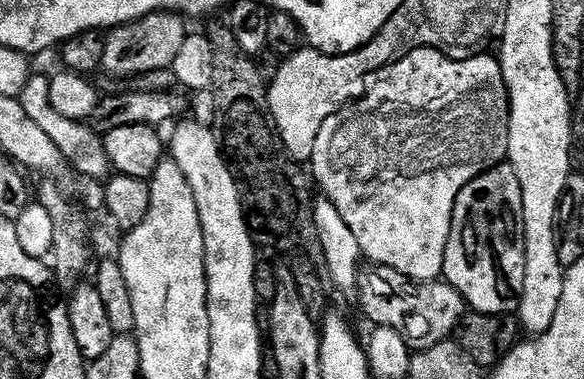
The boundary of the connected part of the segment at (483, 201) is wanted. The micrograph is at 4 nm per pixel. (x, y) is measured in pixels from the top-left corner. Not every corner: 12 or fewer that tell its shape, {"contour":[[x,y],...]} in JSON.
{"contour":[[514,171],[454,204],[442,277],[475,313],[514,315],[524,239]]}

